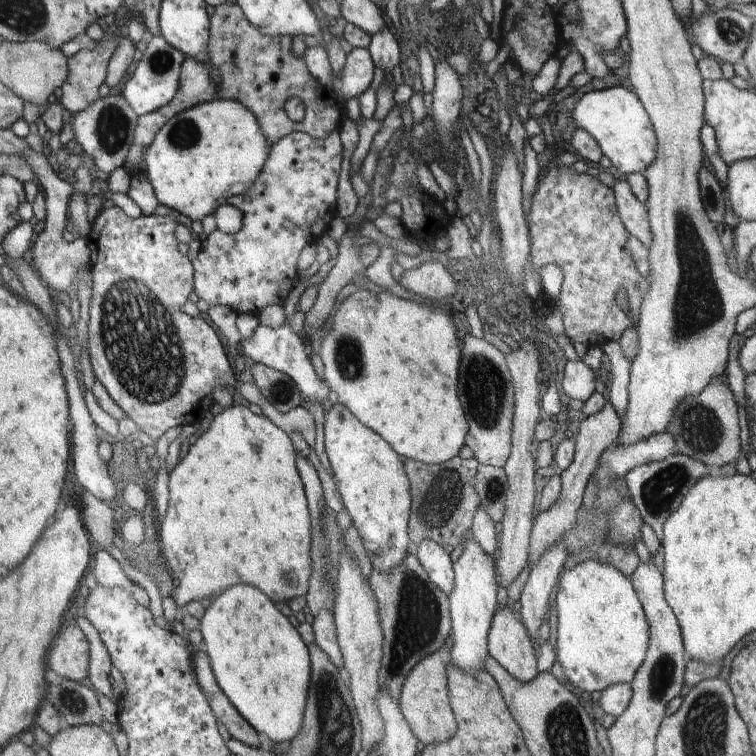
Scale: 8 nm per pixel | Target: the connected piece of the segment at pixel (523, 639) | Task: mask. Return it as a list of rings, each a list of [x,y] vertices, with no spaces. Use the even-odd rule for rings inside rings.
[[[504,606],[495,610],[488,633],[489,655],[521,683],[530,682],[538,670],[538,651],[523,621]]]

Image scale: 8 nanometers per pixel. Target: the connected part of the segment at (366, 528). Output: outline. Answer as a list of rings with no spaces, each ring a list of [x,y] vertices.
[[[337,402],[325,412],[325,450],[332,475],[353,525],[363,538],[363,545],[373,569],[387,573],[408,555],[409,518],[411,513],[410,481],[401,456],[379,434],[364,426],[342,403]]]

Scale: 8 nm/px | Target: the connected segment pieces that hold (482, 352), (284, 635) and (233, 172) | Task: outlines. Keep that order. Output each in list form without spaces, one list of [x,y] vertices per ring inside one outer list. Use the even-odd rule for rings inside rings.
[[[471,334],[464,336],[462,340],[462,362],[458,372],[458,398],[466,415],[469,432],[465,438],[465,444],[470,446],[480,465],[503,467],[511,455],[511,436],[513,431],[513,410],[515,409],[512,377],[507,367],[504,354],[483,338],[477,338]]]
[[[242,584],[242,586],[232,586],[222,596],[214,598],[214,602],[205,610],[204,616],[200,620],[199,629],[202,633],[204,644],[207,644],[205,653],[208,655],[216,682],[222,689],[222,692],[228,697],[232,706],[250,723],[250,726],[254,730],[266,734],[272,742],[275,742],[278,749],[288,744],[291,740],[294,740],[302,728],[302,719],[305,718],[305,706],[311,677],[311,660],[307,645],[302,641],[296,629],[290,626],[288,618],[258,588],[252,588],[252,586],[244,586]]]
[[[218,99],[194,105],[170,117],[145,150],[143,173],[160,204],[181,212],[192,221],[201,221],[204,216],[214,214],[218,205],[228,197],[244,194],[254,184],[269,155],[270,146],[267,142],[256,117],[247,108],[238,101]]]

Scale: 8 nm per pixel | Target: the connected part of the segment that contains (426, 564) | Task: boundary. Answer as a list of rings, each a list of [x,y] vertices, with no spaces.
[[[428,539],[418,545],[415,555],[430,580],[448,596],[453,591],[455,583],[455,572],[449,549]]]

